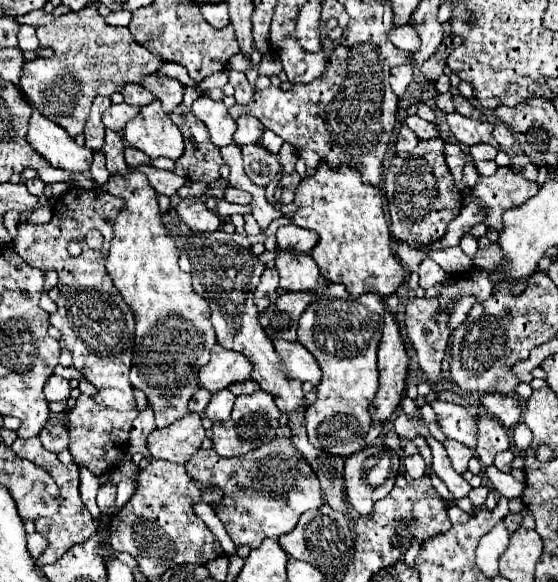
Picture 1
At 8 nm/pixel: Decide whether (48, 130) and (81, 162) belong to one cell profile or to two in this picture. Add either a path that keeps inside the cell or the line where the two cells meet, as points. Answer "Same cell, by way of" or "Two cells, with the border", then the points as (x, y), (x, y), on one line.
Same cell, by way of (58, 153)

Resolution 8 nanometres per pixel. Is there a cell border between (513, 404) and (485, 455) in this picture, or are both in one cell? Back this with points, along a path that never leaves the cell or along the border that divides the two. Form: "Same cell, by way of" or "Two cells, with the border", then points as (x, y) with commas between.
Two cells, with the border (485, 413), (488, 414), (490, 417), (497, 418), (497, 420), (499, 420), (499, 422), (501, 422), (501, 424), (503, 424), (503, 426), (507, 429)

